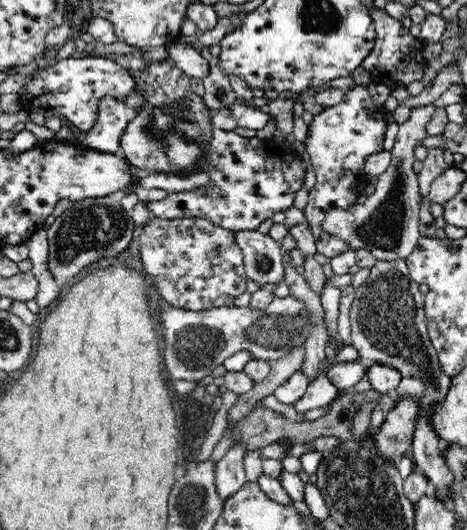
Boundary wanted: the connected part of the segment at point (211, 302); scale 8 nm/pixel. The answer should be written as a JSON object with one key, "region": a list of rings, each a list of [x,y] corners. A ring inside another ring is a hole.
{"region":[[[151,217],[139,235],[141,261],[144,272],[155,291],[174,307],[188,311],[202,311],[222,306],[234,306],[234,299],[246,293],[248,276],[244,271],[243,253],[235,242],[235,230],[224,229],[202,218],[164,219]]]}

